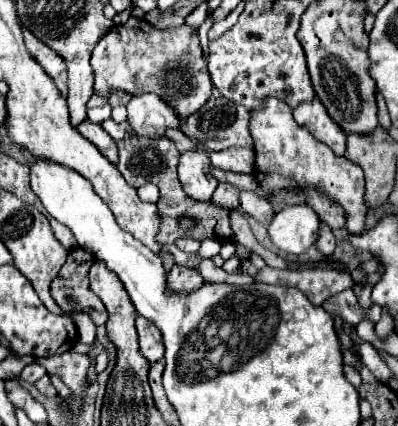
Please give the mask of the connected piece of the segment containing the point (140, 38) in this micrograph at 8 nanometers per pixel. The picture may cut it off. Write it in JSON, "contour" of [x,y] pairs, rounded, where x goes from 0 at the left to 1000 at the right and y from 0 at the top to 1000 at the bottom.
{"contour":[[[327,40],[312,59],[286,59],[236,115],[241,195],[236,218],[276,228],[281,214],[317,214],[327,223],[392,218],[412,232],[462,284],[528,232],[533,185],[523,176],[518,134],[503,106],[497,73],[477,59],[442,68],[397,68],[362,45]]]}

